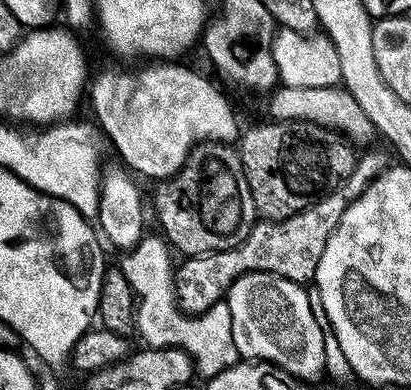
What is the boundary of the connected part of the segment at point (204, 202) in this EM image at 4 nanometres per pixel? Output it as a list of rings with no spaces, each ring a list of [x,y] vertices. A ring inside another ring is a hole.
[[[206,139],[194,145],[193,152],[185,160],[185,164],[172,177],[158,180],[156,185],[153,209],[151,205],[152,216],[153,213],[157,216],[164,240],[185,257],[223,251],[243,243],[243,239],[247,239],[251,227],[258,220],[257,208],[251,199],[251,187],[247,183],[247,175],[243,175],[241,154],[232,144],[224,141]]]

